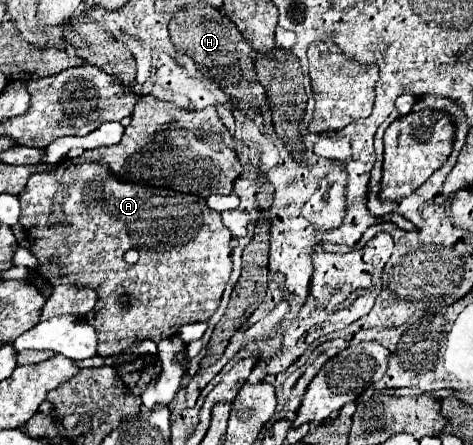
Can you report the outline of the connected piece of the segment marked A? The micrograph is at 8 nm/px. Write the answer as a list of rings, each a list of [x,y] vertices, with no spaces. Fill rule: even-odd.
[[[64,160],[64,164],[54,170],[36,170],[30,174],[30,180],[26,182],[24,190],[18,194],[20,200],[20,224],[32,234],[34,244],[30,246],[30,252],[40,260],[40,268],[38,272],[52,284],[76,284],[76,286],[94,286],[94,290],[98,290],[98,302],[94,306],[94,310],[86,316],[86,322],[90,322],[96,332],[98,332],[98,356],[108,358],[108,356],[122,356],[124,352],[128,352],[134,344],[140,344],[142,340],[154,340],[154,342],[162,342],[164,338],[170,338],[178,332],[180,326],[190,324],[190,322],[202,322],[208,320],[222,298],[224,286],[230,278],[232,272],[232,262],[230,262],[230,240],[232,234],[230,230],[222,224],[220,214],[210,210],[206,206],[204,198],[196,198],[190,194],[182,194],[182,192],[174,192],[168,188],[156,188],[156,186],[146,186],[146,184],[130,184],[130,182],[122,182],[118,180],[110,168],[102,162],[80,162],[80,164],[72,164],[70,160]],[[136,248],[140,252],[140,260],[132,266],[128,266],[124,262],[124,252]]]

